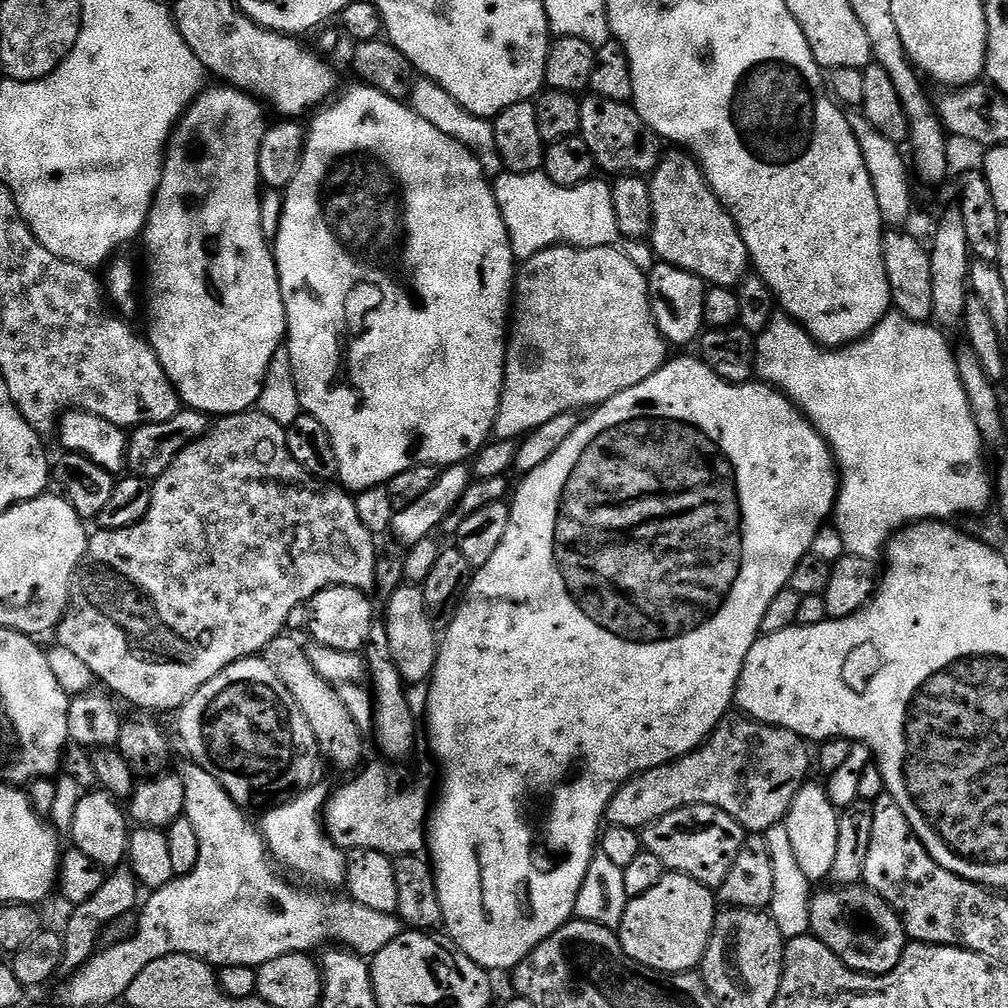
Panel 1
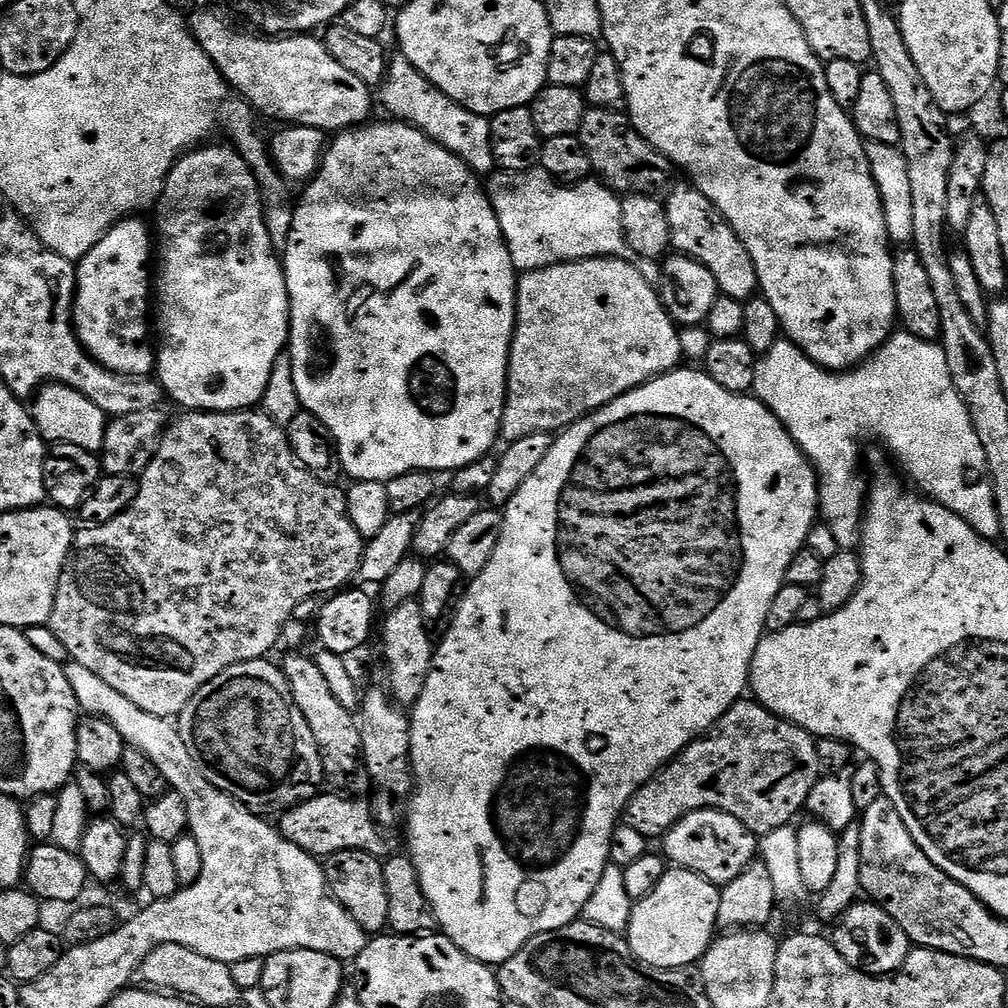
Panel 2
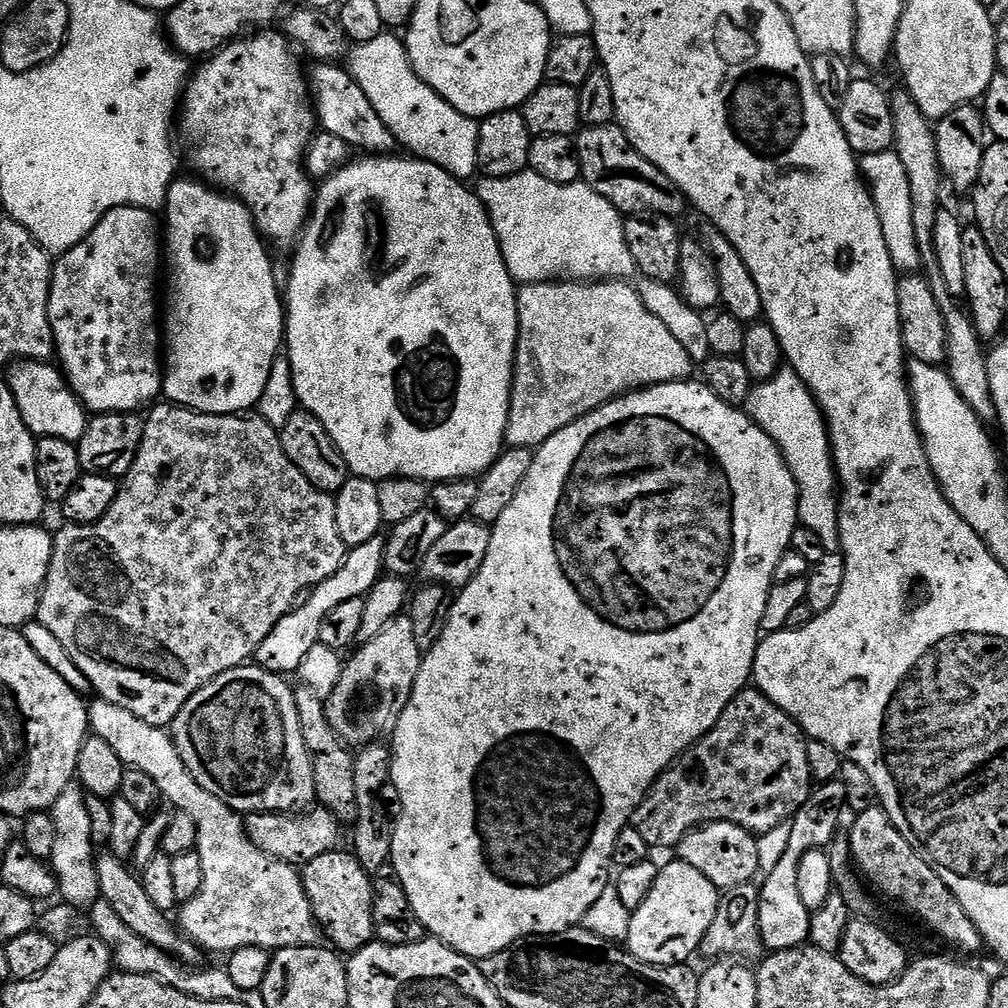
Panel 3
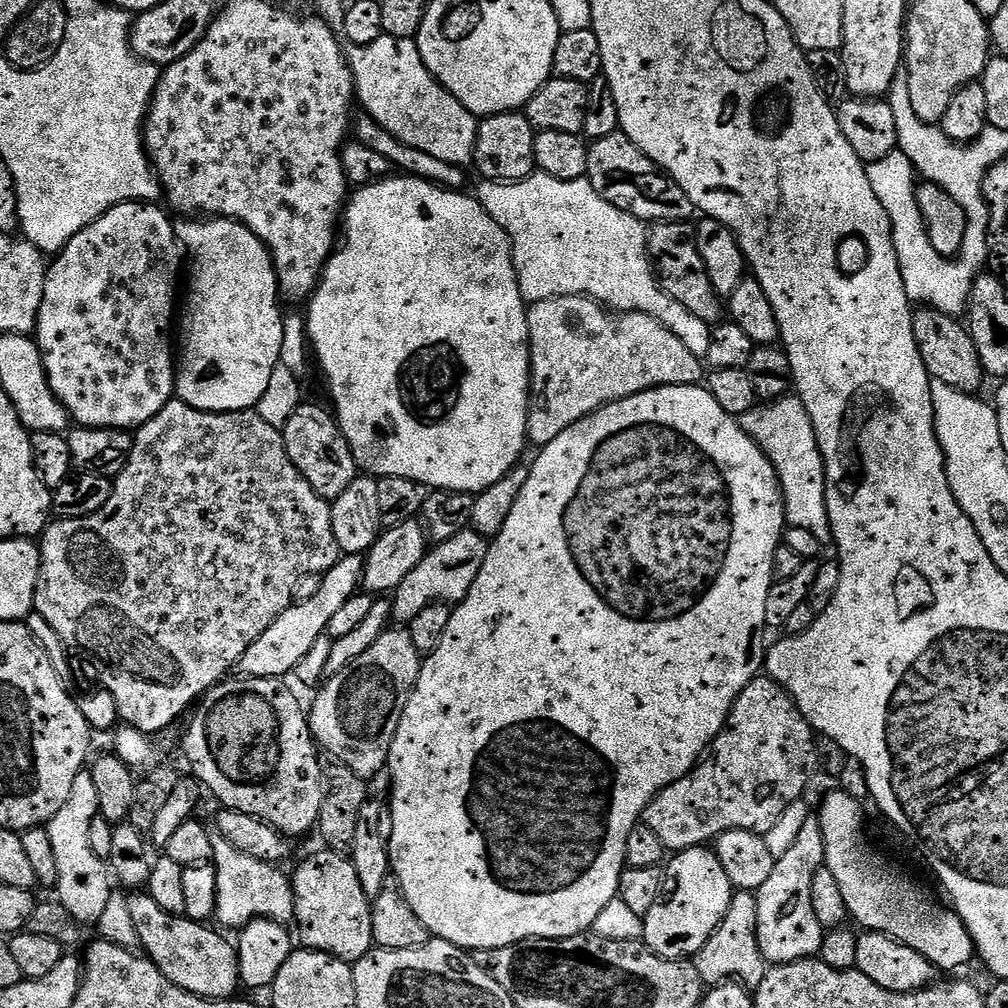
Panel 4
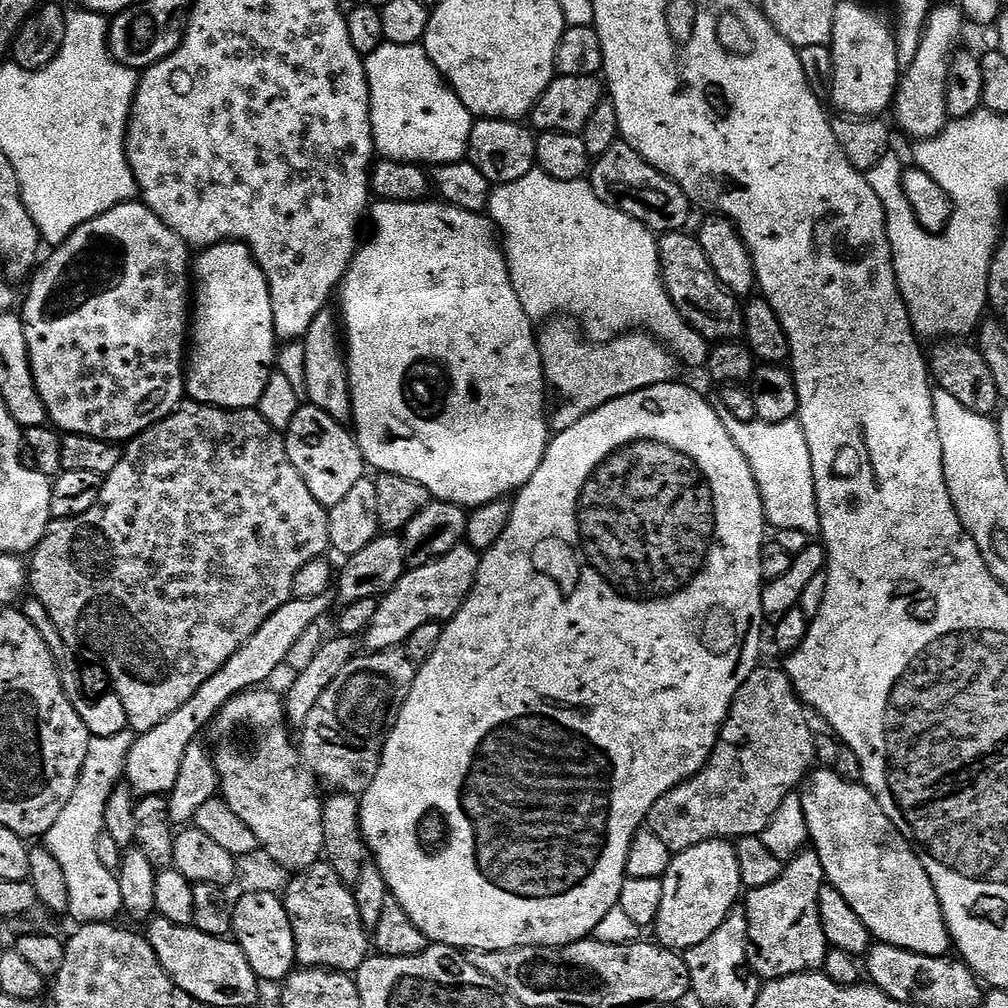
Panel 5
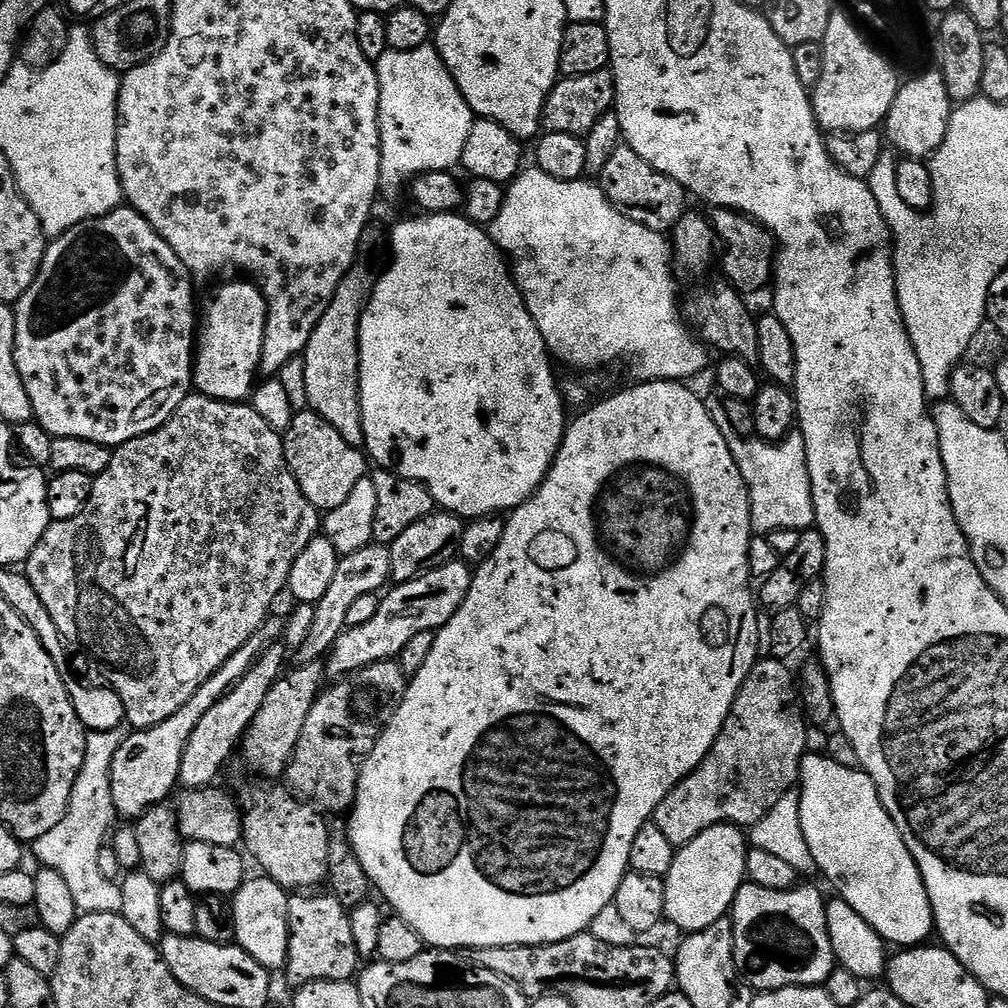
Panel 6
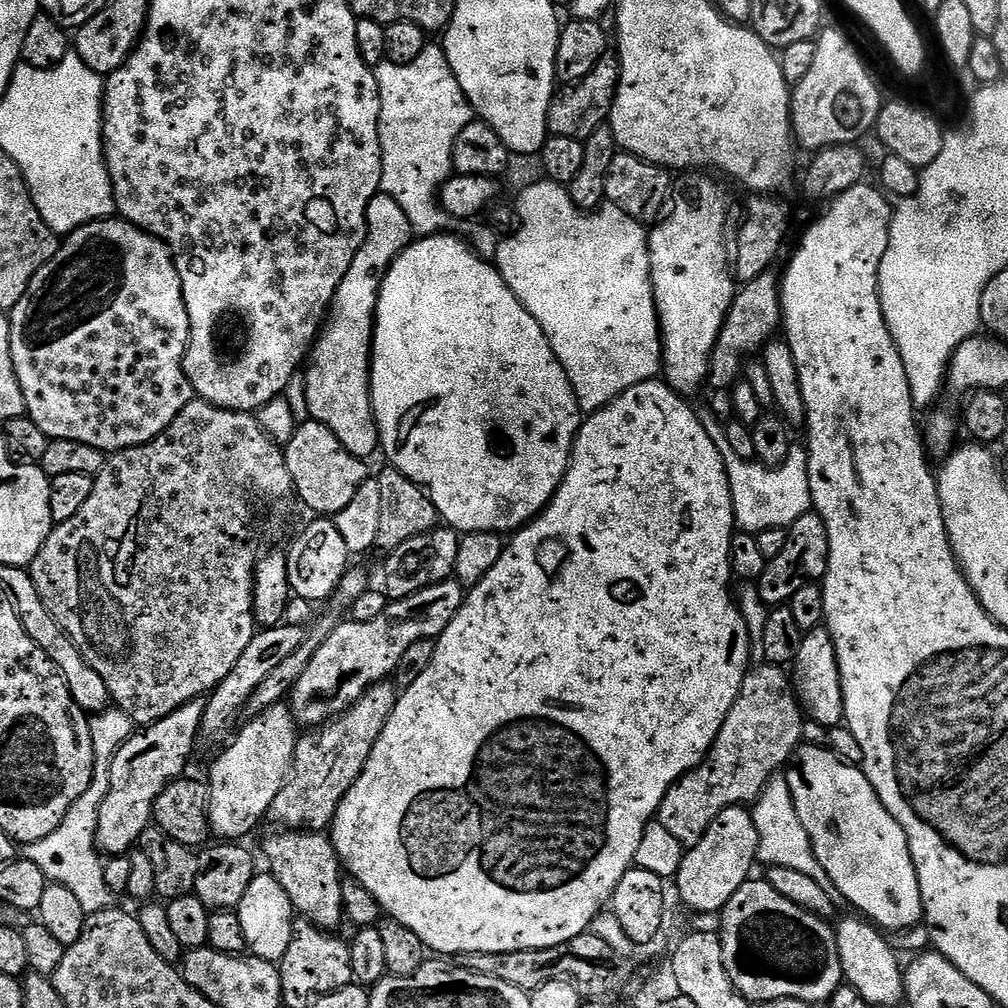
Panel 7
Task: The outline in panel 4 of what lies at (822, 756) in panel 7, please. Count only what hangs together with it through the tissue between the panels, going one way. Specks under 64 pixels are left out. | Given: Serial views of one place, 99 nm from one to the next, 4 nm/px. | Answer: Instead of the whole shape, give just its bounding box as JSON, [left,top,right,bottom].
[818,790,976,974]

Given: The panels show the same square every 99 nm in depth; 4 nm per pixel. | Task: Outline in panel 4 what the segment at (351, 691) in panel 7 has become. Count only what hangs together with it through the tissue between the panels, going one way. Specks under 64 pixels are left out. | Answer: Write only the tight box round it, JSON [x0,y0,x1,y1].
[392,531,489,625]

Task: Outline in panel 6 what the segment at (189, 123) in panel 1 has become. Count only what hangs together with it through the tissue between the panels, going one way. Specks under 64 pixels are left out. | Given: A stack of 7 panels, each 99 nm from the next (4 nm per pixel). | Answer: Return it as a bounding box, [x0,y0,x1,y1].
[192,280,268,401]

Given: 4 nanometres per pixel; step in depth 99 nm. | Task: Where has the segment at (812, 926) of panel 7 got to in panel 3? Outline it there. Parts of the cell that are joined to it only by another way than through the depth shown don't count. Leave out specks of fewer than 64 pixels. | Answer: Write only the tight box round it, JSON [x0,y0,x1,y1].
[760,778,847,952]

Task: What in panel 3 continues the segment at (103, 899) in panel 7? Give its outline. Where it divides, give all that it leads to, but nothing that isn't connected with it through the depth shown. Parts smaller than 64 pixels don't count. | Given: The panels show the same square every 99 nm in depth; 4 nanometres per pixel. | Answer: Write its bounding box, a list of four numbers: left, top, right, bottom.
[50,786,101,910]

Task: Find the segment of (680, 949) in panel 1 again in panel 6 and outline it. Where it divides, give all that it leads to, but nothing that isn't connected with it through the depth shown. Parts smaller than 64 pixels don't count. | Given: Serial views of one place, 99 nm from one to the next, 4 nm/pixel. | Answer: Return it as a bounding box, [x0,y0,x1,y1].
[663,824,750,934]

